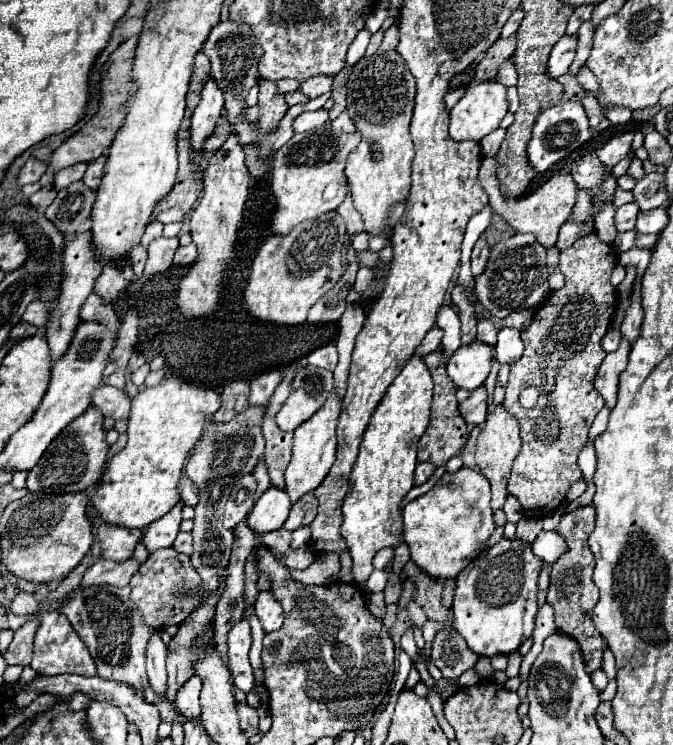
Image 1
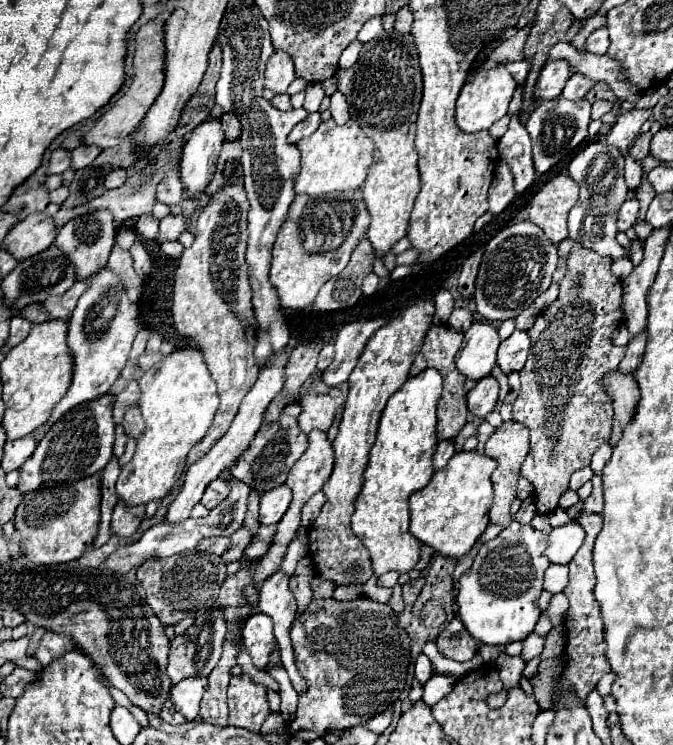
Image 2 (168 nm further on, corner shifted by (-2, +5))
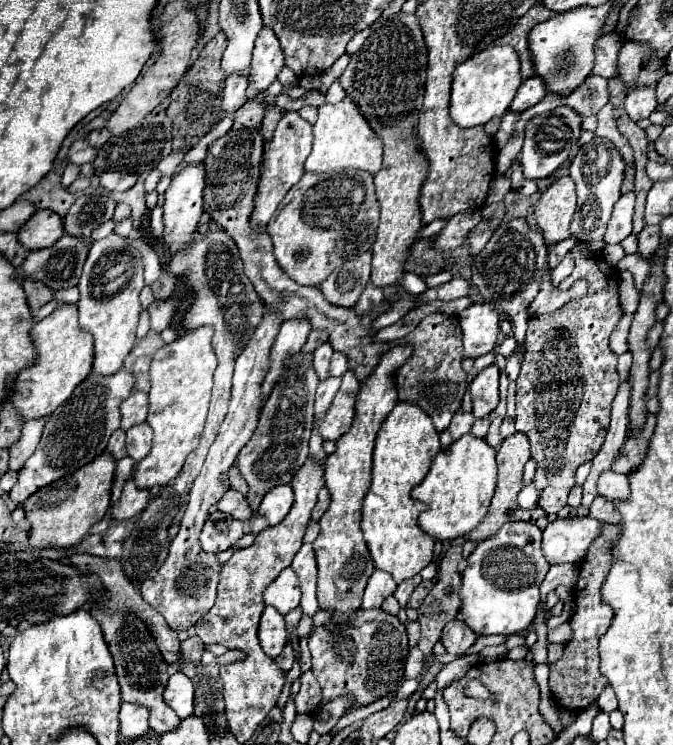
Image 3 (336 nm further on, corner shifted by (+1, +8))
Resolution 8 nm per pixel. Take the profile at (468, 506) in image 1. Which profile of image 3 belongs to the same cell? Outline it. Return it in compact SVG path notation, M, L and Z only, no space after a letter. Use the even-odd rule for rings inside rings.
M464 434L452 446L448 446L446 450L440 450L436 454L430 472L412 490L412 498L414 500L420 500L420 502L424 502L428 506L428 510L420 514L418 526L426 534L430 534L430 538L434 538L438 542L450 542L454 538L466 536L488 514L488 506L490 506L490 500L494 496L494 486L496 486L496 450L492 446L488 446L484 440L474 438L472 434Z

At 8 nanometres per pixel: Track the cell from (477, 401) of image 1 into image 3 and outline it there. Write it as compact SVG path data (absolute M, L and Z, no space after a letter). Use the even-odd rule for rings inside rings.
M496 364L476 374L476 378L470 384L470 394L474 404L472 414L476 418L488 416L498 406L498 366Z

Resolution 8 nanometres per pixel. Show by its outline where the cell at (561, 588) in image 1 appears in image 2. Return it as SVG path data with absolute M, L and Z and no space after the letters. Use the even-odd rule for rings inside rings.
M581 513L577 517L585 529L585 541L581 545L581 549L577 551L577 555L573 557L573 561L569 563L569 585L563 591L569 597L569 611L567 611L567 619L565 619L565 629L567 629L567 665L565 665L565 675L561 679L561 685L565 685L567 691L575 693L579 697L581 703L585 703L587 695L595 689L597 681L609 673L609 663L605 657L605 641L603 641L603 619L601 619L601 607L593 595L593 587L595 587L595 573L593 573L593 561L591 561L591 553L593 553L593 543L595 537L599 535L601 527L603 527L603 517L601 515L587 515Z

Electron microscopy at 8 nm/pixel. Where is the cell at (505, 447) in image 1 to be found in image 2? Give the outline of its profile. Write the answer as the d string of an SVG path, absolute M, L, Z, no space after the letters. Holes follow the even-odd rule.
M509 421L503 423L487 441L485 445L485 455L493 457L497 461L497 469L491 475L493 487L495 487L495 497L493 497L493 507L489 513L489 521L501 527L507 527L513 519L511 519L511 503L517 497L517 481L519 481L519 471L521 471L521 463L525 461L529 453L529 431L525 429L525 425Z

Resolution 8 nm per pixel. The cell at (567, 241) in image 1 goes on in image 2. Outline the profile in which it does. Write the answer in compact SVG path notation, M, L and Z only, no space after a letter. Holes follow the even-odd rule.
M593 141L569 163L569 175L579 183L581 195L577 205L569 213L569 237L585 247L593 247L601 255L609 255L613 259L625 257L625 249L617 243L615 221L617 211L627 199L627 185L623 179L623 155L619 149L603 145L603 141Z

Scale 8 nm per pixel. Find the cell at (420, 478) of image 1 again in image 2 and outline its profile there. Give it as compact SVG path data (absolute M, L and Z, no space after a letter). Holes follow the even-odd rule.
M449 439L449 441L439 441L439 447L437 447L437 453L435 453L435 469L441 469L451 457L455 455L455 439Z

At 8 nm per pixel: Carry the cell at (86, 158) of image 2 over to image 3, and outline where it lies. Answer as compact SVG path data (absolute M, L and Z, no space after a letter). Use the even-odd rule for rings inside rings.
M102 128L102 130L90 132L90 134L86 136L86 142L90 142L90 146L94 146L94 148L100 148L108 138L110 138L110 132L108 132L106 128Z

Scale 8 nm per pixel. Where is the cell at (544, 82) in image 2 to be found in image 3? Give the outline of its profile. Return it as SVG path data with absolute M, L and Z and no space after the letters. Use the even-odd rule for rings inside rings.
M534 74L534 76L530 76L528 80L524 80L522 84L520 84L520 88L518 88L518 92L516 92L516 96L514 96L514 100L512 100L512 104L510 104L510 110L514 110L514 112L524 112L524 110L528 110L530 106L534 106L534 104L538 104L544 96L546 96L546 84Z

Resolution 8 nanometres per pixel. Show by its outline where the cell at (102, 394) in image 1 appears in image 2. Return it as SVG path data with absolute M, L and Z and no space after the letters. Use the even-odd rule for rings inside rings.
M131 407L127 413L125 413L125 421L123 421L123 429L129 437L133 439L139 439L145 431L145 421L141 417L141 411L139 407Z

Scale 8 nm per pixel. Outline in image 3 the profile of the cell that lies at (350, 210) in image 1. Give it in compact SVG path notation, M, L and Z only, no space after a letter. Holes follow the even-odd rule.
M370 252L336 268L318 288L322 296L334 306L354 306L368 284L370 276Z

